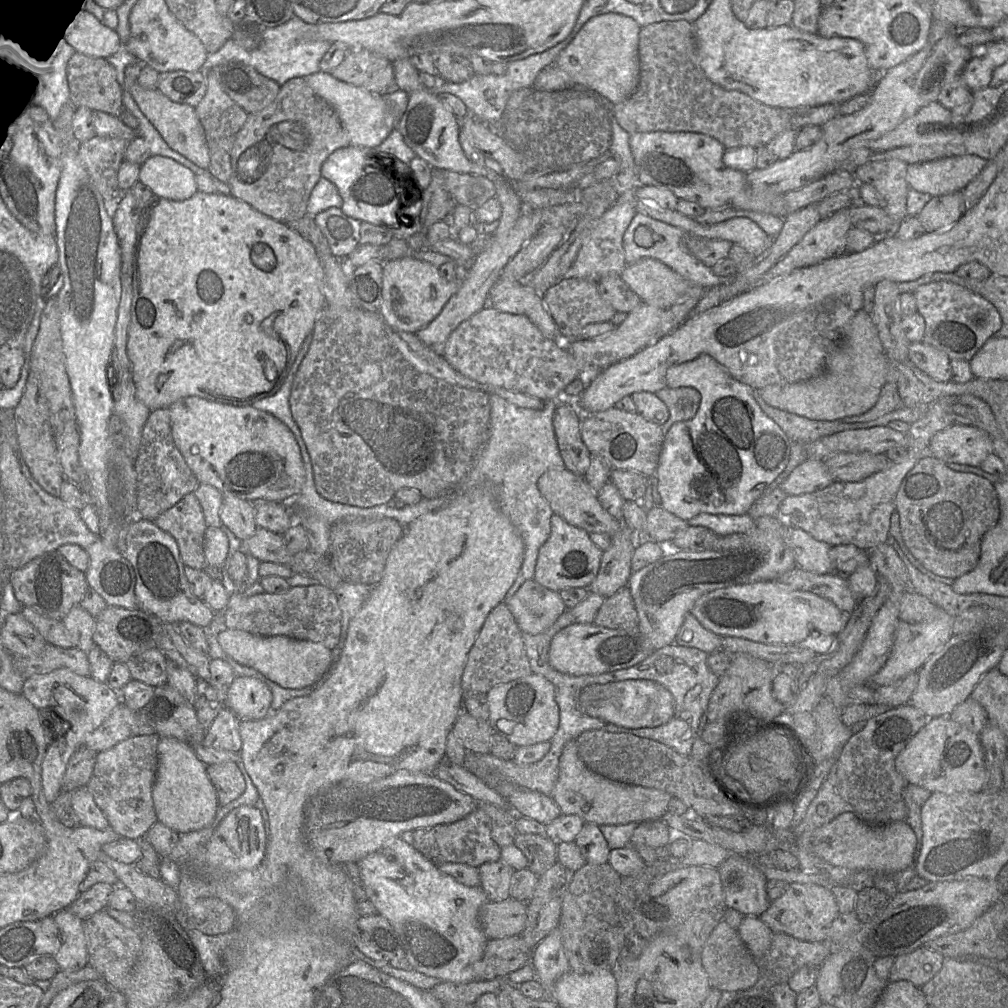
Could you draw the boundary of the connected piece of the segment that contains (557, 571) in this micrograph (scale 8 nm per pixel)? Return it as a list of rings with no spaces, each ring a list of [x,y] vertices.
[[[558,514],[551,516],[549,538],[541,546],[533,579],[549,590],[588,588],[598,573],[603,551],[590,539],[589,533],[565,521]]]

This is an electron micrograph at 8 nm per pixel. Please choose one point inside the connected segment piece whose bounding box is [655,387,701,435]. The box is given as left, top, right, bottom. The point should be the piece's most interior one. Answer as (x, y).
(682, 403)

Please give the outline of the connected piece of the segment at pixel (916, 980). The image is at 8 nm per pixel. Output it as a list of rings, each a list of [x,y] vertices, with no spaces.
[[[924,946],[895,958],[889,982],[905,980],[922,987],[942,969],[945,957]]]

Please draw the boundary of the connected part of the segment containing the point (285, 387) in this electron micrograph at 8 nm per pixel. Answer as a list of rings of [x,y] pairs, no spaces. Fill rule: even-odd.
[[[288,373],[284,383],[274,395],[263,398],[252,406],[273,415],[290,429],[299,445],[305,471],[311,471],[310,455],[302,439],[301,431],[293,419],[290,410],[289,397],[294,377],[295,374]]]

